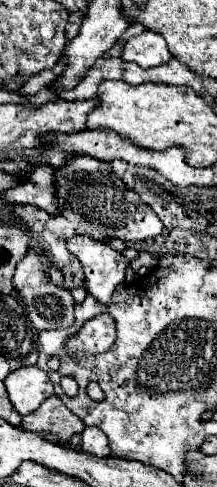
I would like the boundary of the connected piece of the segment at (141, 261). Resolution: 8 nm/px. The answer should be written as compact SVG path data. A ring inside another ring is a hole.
M139 252L139 256L130 263L131 268L138 272L141 266L147 266L147 268L155 268L157 266L157 258L153 256L153 254L149 254L149 252Z

